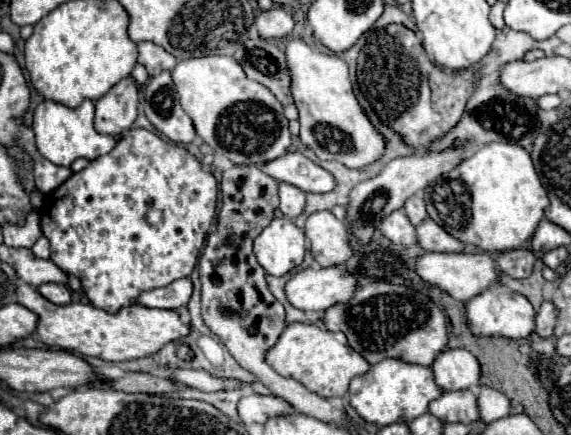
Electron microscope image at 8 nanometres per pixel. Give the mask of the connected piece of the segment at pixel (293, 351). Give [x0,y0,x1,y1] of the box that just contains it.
[266,323,370,397]

